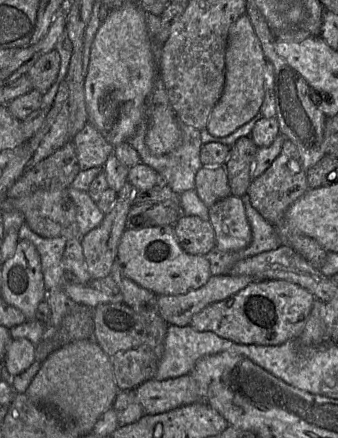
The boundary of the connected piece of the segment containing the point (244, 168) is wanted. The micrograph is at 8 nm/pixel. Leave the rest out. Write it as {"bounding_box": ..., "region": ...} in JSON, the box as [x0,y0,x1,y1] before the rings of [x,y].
{"bounding_box":[223,137,258,197],"region":[[[251,137],[240,138],[230,150],[223,165],[226,169],[230,192],[236,197],[247,197],[253,179],[252,169],[256,161],[258,147]]]}

